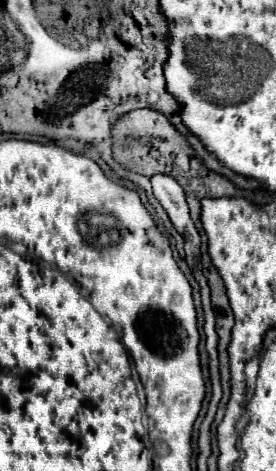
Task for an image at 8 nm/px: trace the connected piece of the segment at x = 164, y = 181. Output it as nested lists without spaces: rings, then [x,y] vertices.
[[[156,174],[156,176],[152,176],[152,190],[154,190],[154,196],[158,198],[158,202],[162,204],[162,208],[168,212],[174,228],[180,234],[196,234],[198,236],[198,230],[196,230],[194,222],[190,220],[188,206],[186,206],[180,184],[172,176]]]

